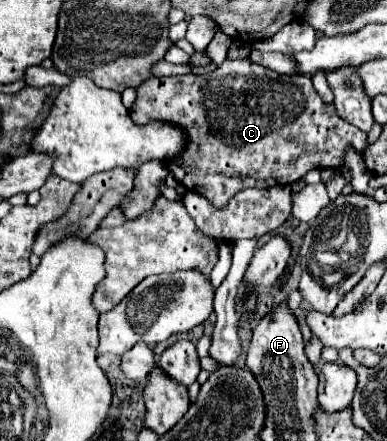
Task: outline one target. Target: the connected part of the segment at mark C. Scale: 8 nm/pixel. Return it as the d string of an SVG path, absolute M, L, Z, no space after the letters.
M225 60L209 74L183 76L153 76L137 86L137 100L131 108L131 118L143 124L151 118L179 124L187 132L187 152L167 162L175 180L191 192L203 194L215 208L223 208L237 192L245 188L271 188L277 184L293 184L313 168L337 168L343 164L345 146L351 144L363 152L367 134L343 120L335 104L325 104L311 84L309 76L289 76L273 72L261 64L243 60Z

